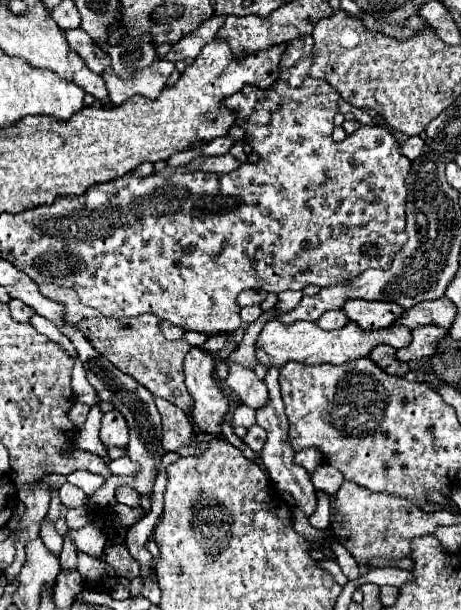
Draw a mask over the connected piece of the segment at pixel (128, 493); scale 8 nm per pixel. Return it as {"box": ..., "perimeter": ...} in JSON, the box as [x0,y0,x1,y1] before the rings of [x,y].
{"box":[115,486,141,508],"perimeter":[[[121,486],[121,488],[117,488],[117,492],[115,492],[115,498],[117,498],[117,502],[121,502],[121,504],[127,504],[127,506],[131,506],[131,508],[137,508],[137,506],[141,506],[141,496],[133,490],[133,488],[127,488],[127,486]]]}

